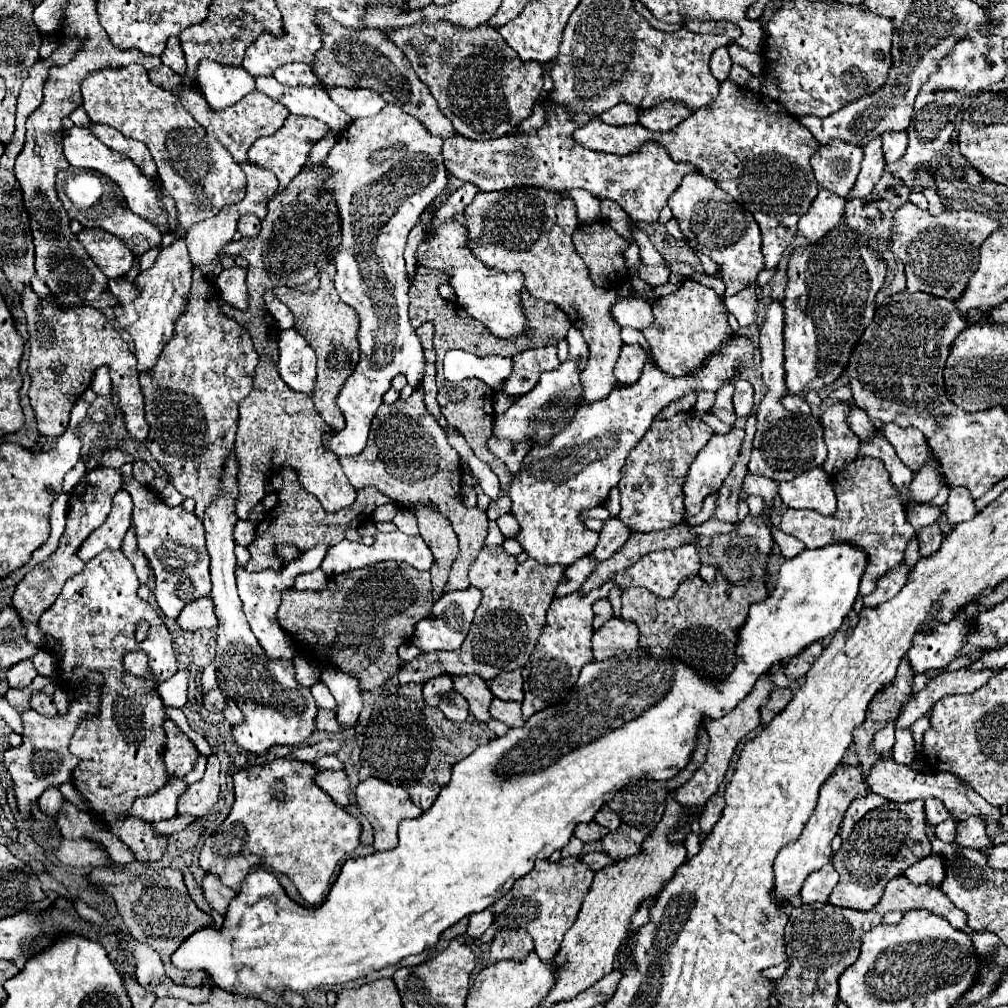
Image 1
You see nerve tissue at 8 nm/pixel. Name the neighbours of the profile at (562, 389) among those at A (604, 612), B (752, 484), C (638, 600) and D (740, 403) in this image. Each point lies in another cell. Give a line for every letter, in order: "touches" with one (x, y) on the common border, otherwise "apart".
A: apart
B: apart
C: apart
D: apart

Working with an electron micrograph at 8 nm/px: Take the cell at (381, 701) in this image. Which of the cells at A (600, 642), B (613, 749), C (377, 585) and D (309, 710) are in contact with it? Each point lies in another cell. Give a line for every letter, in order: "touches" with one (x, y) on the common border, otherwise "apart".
A: apart
B: touches (452, 769)
C: touches (374, 688)
D: apart

